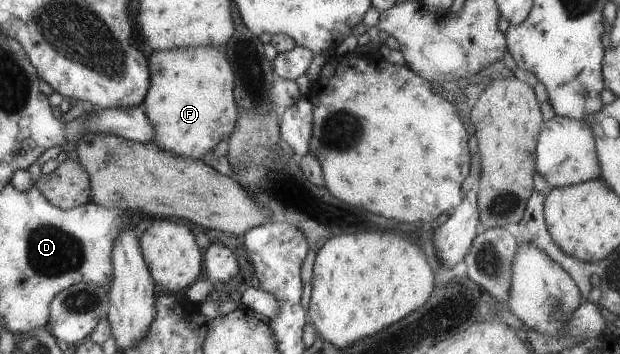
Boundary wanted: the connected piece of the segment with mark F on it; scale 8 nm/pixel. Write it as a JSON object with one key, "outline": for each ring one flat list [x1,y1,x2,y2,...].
{"outline":[[223,48,153,51,147,67,149,88,138,107,151,123,155,147,183,159,202,160,217,143,228,140,238,109,232,95,233,73]]}

